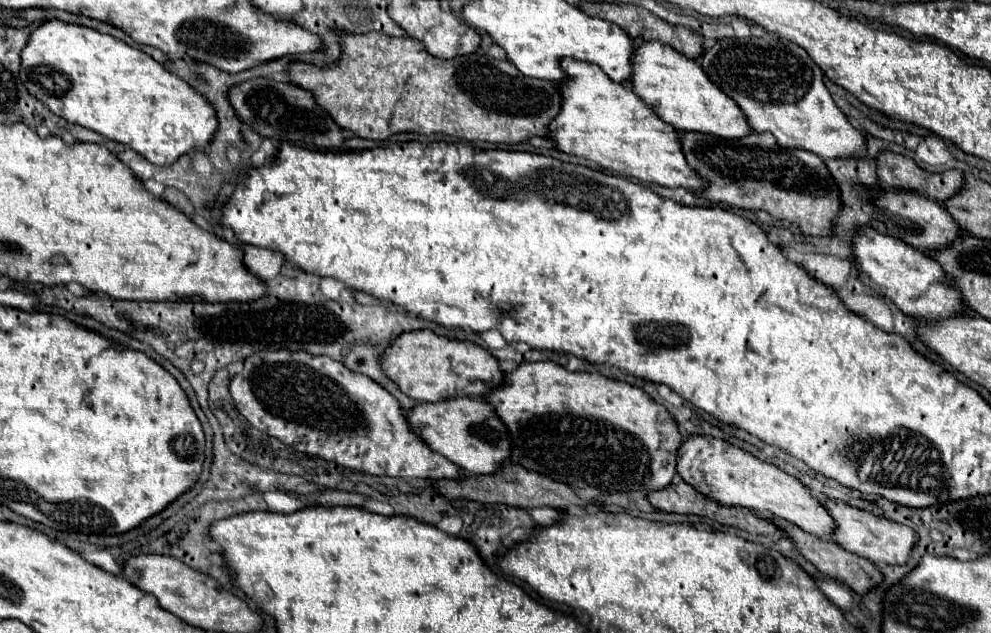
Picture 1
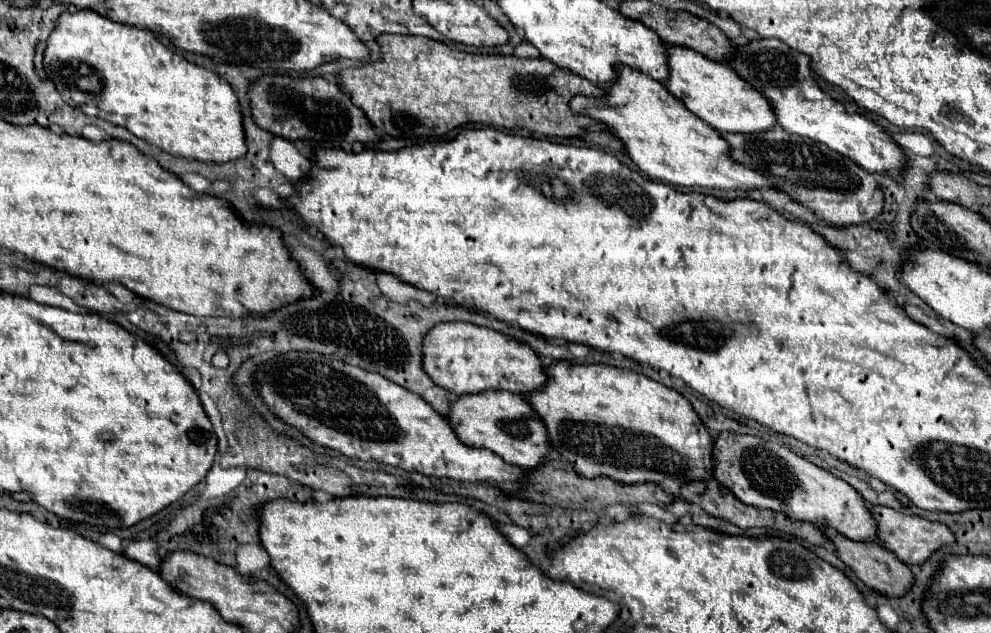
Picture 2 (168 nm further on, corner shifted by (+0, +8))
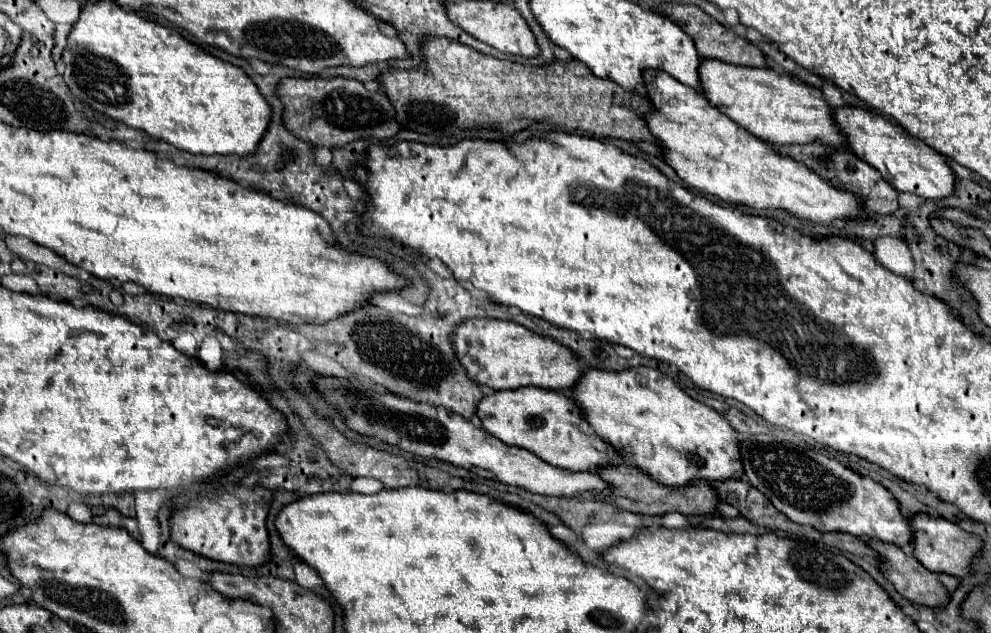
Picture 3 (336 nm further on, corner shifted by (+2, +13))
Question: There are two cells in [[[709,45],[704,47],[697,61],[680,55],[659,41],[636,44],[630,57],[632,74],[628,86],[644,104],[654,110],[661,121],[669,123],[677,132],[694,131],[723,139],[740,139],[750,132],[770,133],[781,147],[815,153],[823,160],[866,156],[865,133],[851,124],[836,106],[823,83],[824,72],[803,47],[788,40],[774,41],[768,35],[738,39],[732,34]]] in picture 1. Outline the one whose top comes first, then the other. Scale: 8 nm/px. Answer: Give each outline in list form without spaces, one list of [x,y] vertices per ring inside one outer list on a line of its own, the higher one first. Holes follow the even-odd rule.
[[[728,34],[710,42],[699,65],[725,95],[736,102],[753,133],[770,133],[784,148],[815,153],[821,159],[867,154],[865,133],[851,124],[825,87],[824,72],[803,47],[792,41],[774,41],[768,35],[738,39]]]
[[[646,41],[636,44],[630,64],[632,74],[628,86],[631,91],[677,132],[694,131],[723,139],[740,139],[750,134],[751,129],[742,110],[710,81],[697,60],[680,55],[659,41]]]

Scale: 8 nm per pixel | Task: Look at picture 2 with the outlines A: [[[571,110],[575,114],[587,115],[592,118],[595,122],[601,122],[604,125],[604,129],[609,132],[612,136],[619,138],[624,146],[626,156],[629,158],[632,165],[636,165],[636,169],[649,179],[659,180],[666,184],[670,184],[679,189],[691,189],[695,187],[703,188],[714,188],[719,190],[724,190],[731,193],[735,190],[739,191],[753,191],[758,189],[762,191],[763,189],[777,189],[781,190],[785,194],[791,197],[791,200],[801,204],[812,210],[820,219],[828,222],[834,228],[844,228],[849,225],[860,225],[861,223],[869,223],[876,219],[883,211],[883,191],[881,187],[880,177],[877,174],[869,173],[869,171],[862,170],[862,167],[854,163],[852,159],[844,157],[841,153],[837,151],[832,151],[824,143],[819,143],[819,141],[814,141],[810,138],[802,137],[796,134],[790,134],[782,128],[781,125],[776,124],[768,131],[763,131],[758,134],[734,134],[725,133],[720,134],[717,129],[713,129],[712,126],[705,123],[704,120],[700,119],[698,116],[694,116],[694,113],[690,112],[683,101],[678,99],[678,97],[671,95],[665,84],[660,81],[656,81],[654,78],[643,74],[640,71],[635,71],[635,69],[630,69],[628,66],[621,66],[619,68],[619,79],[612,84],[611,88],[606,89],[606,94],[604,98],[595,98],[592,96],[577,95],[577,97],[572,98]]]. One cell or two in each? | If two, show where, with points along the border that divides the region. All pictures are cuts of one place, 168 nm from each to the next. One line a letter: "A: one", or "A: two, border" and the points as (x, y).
A: two, border (723, 134), (729, 153), (738, 162), (762, 174), (776, 188)

